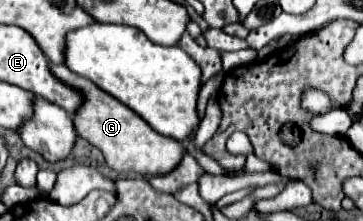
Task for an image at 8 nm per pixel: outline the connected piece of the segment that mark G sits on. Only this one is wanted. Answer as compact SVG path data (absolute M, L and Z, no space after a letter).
M49 65L49 69L61 83L65 83L67 87L73 87L75 91L81 91L83 103L71 115L75 131L81 139L89 141L93 147L97 147L103 153L103 157L111 169L115 169L119 173L135 171L135 173L143 173L143 175L163 175L181 161L185 149L179 141L159 135L135 111L129 111L129 107L125 107L123 103L117 103L117 99L113 99L109 93L101 91L89 79L73 75L65 65Z

